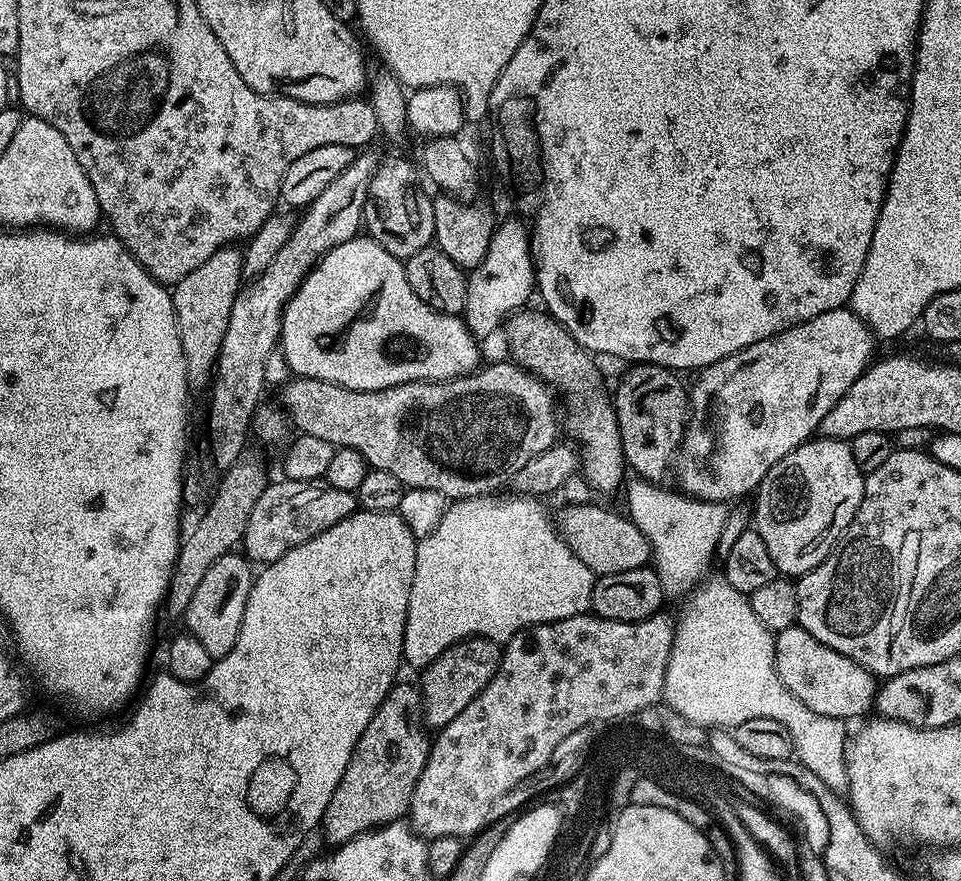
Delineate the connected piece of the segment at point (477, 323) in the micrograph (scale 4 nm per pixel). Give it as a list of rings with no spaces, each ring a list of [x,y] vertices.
[[[504,220],[495,225],[486,258],[467,273],[466,306],[462,319],[477,338],[488,336],[499,329],[513,312],[523,309],[534,296],[536,288],[536,265],[532,263],[532,241],[525,221]]]

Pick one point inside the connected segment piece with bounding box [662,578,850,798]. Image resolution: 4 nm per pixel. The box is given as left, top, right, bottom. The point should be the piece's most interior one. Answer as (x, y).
(721, 672)

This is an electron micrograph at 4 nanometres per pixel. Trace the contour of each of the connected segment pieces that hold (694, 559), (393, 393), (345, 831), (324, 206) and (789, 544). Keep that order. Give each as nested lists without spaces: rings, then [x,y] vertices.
[[[634,480],[634,483],[630,484],[631,482],[623,493],[624,500],[628,503],[626,515],[634,522],[634,526],[638,526],[638,530],[642,530],[642,534],[646,534],[648,544],[652,547],[656,577],[662,582],[669,597],[690,591],[707,574],[708,567],[711,566],[712,560],[714,561],[718,538],[728,521],[729,509],[714,500],[697,500],[687,494],[678,496],[674,492],[663,492],[661,485],[649,481]]]
[[[507,362],[508,364],[488,364],[485,363],[483,366],[476,369],[475,372],[466,375],[460,376],[457,380],[442,380],[439,382],[413,382],[410,384],[399,384],[393,388],[387,388],[386,390],[374,390],[373,392],[363,392],[362,390],[350,390],[349,388],[343,388],[337,384],[331,384],[330,382],[322,382],[321,380],[315,380],[314,378],[306,378],[305,376],[298,376],[292,379],[289,379],[288,383],[283,385],[279,389],[280,400],[279,403],[282,405],[285,412],[288,414],[289,421],[293,425],[296,424],[300,427],[299,431],[306,435],[314,435],[315,438],[320,438],[325,442],[330,442],[336,448],[353,448],[358,454],[362,454],[364,463],[368,465],[369,469],[377,468],[378,470],[386,470],[386,474],[394,474],[394,478],[398,478],[398,482],[402,482],[405,486],[405,489],[410,488],[421,488],[422,490],[438,490],[438,494],[442,494],[449,501],[453,500],[469,500],[475,496],[488,496],[489,494],[495,493],[492,492],[495,488],[500,488],[504,483],[511,481],[518,474],[518,470],[522,470],[522,466],[526,466],[526,462],[530,462],[530,458],[538,458],[538,454],[542,454],[546,451],[547,448],[552,447],[553,444],[557,443],[558,436],[556,436],[556,408],[558,412],[558,404],[552,401],[553,393],[549,391],[547,387],[541,381],[537,380],[531,372],[524,371],[519,364],[515,362]]]
[[[415,683],[393,684],[382,706],[378,706],[374,718],[370,718],[370,726],[366,726],[362,738],[358,738],[358,746],[346,766],[346,774],[342,774],[342,782],[338,782],[338,790],[334,790],[330,806],[326,806],[324,811],[322,831],[329,845],[345,844],[346,841],[353,840],[355,836],[360,836],[364,832],[370,832],[373,828],[399,821],[407,813],[414,786],[426,766],[430,747],[430,736],[427,736],[429,733],[421,720],[419,687]]]
[[[372,150],[361,151],[353,159],[352,164],[346,166],[346,170],[342,170],[342,174],[338,174],[338,178],[334,178],[334,182],[330,182],[330,186],[326,186],[326,190],[322,190],[322,194],[318,194],[318,198],[314,198],[314,202],[308,205],[306,211],[301,215],[305,216],[300,221],[298,219],[295,221],[286,246],[282,246],[282,250],[278,250],[274,262],[270,262],[270,266],[266,266],[266,270],[262,270],[262,274],[249,283],[252,284],[249,288],[248,285],[241,287],[240,292],[234,298],[234,306],[230,310],[230,322],[226,322],[226,336],[222,338],[222,348],[218,354],[216,371],[210,381],[210,391],[207,393],[207,395],[209,394],[208,448],[212,451],[212,460],[217,464],[217,469],[229,468],[240,455],[245,453],[244,439],[250,436],[252,416],[262,403],[260,395],[266,391],[264,371],[267,359],[277,351],[280,338],[280,319],[284,316],[284,306],[288,303],[288,299],[300,289],[300,284],[308,277],[312,267],[320,261],[320,257],[326,255],[330,250],[334,250],[334,246],[342,246],[342,242],[350,242],[354,237],[361,235],[364,207],[368,197],[368,183],[372,181],[378,163],[378,156],[368,151]]]
[[[813,438],[800,444],[786,458],[768,471],[755,493],[754,530],[766,542],[766,551],[774,562],[777,573],[788,578],[799,578],[812,572],[831,554],[841,534],[848,529],[864,497],[865,475],[858,470],[847,440]]]

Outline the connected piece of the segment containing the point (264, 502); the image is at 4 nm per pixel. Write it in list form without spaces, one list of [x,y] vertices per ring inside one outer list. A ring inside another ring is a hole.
[[[280,478],[280,481],[269,483],[268,489],[258,498],[250,522],[246,522],[242,552],[253,565],[267,566],[278,562],[282,554],[294,546],[302,546],[310,538],[330,530],[338,522],[357,511],[358,501],[351,492],[338,490],[321,478],[308,481],[296,481]]]

